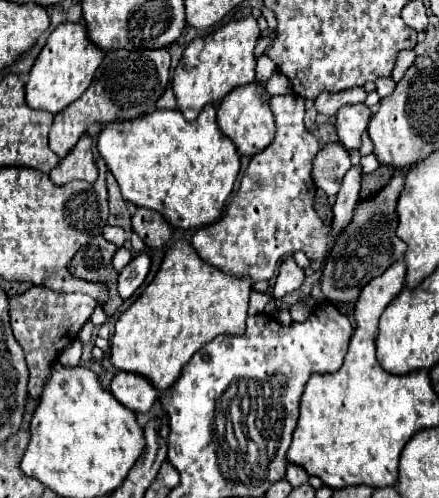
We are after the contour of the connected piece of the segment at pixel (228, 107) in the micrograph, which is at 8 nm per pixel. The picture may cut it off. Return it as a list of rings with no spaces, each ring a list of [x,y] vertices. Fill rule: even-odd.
[[[257,82],[245,88],[237,88],[237,92],[229,92],[229,96],[225,96],[225,100],[221,100],[217,108],[217,118],[225,136],[233,140],[237,152],[243,156],[253,156],[261,152],[275,136],[275,116],[269,108],[269,96],[265,96],[263,84]]]

